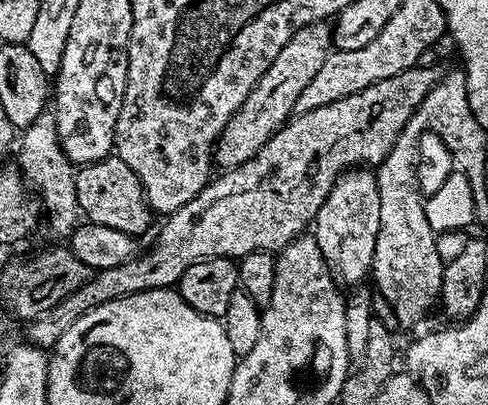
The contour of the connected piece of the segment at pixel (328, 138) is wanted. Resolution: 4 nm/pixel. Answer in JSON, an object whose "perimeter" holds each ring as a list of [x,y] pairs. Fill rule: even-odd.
{"perimeter":[[[419,64],[394,74],[393,77],[384,78],[358,94],[338,98],[338,102],[318,106],[318,110],[301,112],[295,118],[289,119],[283,128],[278,129],[268,139],[266,146],[262,146],[262,150],[258,150],[258,154],[250,158],[250,162],[242,162],[240,168],[221,171],[219,175],[209,180],[197,196],[190,198],[186,206],[171,213],[165,219],[168,221],[161,226],[160,233],[157,234],[149,252],[141,251],[130,262],[122,262],[122,266],[110,266],[108,270],[93,271],[86,283],[78,286],[78,290],[74,290],[74,294],[68,294],[66,298],[62,298],[62,302],[58,302],[58,306],[46,310],[34,320],[27,321],[27,339],[37,348],[55,349],[58,338],[62,338],[62,334],[66,334],[66,330],[70,330],[70,326],[74,326],[74,322],[82,318],[82,314],[90,314],[90,310],[106,302],[121,300],[130,294],[179,285],[182,274],[186,274],[186,270],[194,266],[194,262],[202,262],[206,258],[236,260],[255,252],[279,254],[290,242],[294,242],[309,231],[318,210],[322,210],[322,202],[326,202],[341,172],[357,166],[378,166],[385,160],[386,154],[396,144],[398,134],[417,112],[418,106],[422,104],[430,90],[440,81],[443,73],[442,68]]]}

